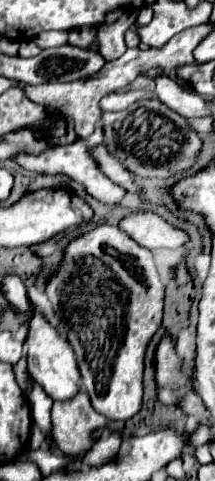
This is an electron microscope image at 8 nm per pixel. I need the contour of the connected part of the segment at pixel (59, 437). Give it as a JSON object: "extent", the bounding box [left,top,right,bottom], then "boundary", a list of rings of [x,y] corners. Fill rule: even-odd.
{"extent":[52,390,106,454],"boundary":[[[78,390],[70,400],[56,400],[52,404],[52,436],[64,454],[80,454],[92,448],[90,432],[106,426],[106,418],[94,412],[86,392]]]}

